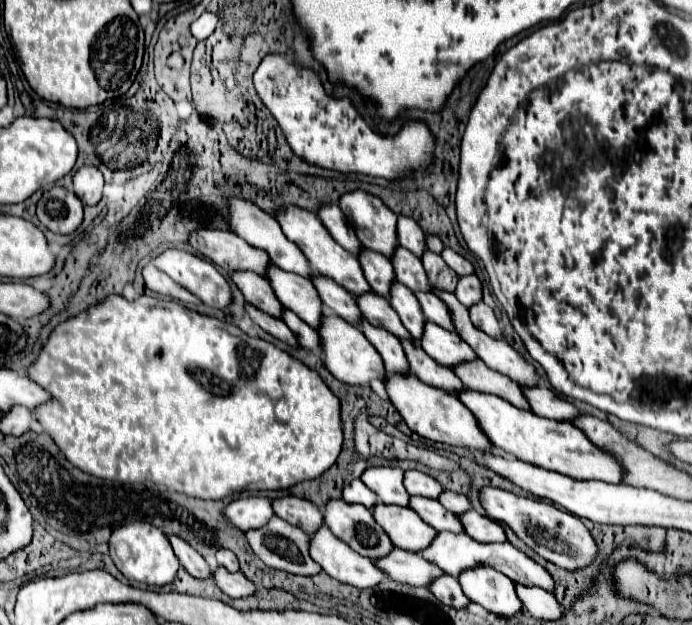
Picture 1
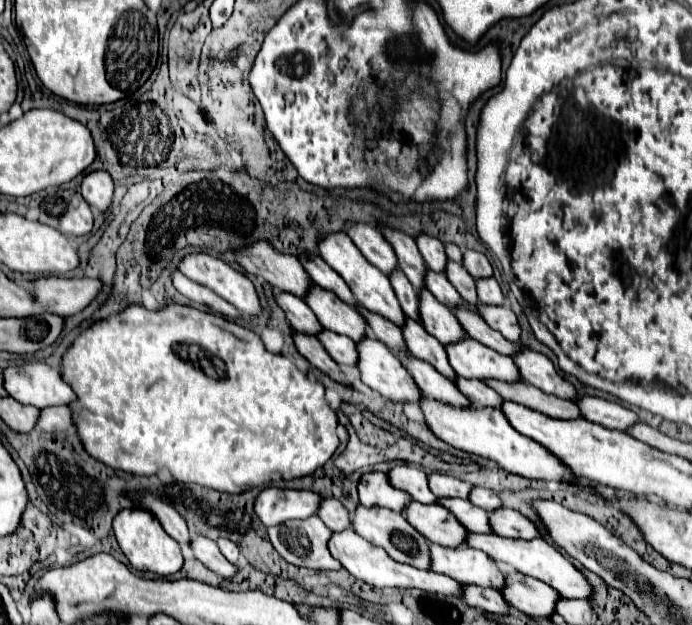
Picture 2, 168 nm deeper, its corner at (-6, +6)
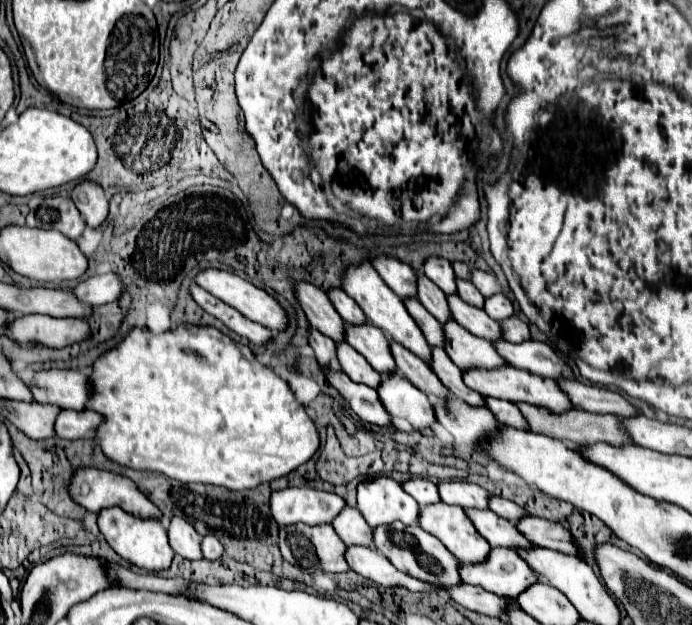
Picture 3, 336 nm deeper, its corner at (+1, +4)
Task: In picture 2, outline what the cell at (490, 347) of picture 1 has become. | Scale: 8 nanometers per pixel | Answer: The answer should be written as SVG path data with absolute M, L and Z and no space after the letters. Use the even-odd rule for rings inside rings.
M523 347L521 351L515 351L511 355L511 359L517 365L519 375L521 375L521 379L525 383L535 385L541 391L551 393L551 395L557 395L557 397L563 397L563 399L575 399L577 397L577 391L573 389L573 385L567 383L555 371L555 365L545 355Z

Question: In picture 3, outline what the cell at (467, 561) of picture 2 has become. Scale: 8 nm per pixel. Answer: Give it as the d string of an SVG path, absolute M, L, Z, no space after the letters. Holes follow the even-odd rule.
M492 549L484 565L462 565L460 573L464 583L504 593L504 597L518 597L530 585L538 583L538 575L512 549Z

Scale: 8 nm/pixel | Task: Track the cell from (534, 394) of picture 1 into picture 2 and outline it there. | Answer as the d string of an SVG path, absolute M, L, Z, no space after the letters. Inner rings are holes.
M579 397L573 401L579 407L579 413L583 419L587 419L591 423L599 423L607 429L625 431L627 427L637 423L637 415L633 411L627 411L625 407L617 405L617 403L597 399L597 397Z

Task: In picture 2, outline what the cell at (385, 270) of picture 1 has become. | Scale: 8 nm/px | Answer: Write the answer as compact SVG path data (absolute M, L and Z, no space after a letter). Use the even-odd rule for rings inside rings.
M395 269L391 275L389 275L389 281L393 285L393 291L399 299L399 305L403 309L405 315L409 315L411 319L419 319L417 315L417 289L411 287L409 279L403 275L403 271Z

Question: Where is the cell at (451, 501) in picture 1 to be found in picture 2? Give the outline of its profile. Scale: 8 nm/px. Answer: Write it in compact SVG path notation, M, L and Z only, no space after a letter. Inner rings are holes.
M475 487L469 495L469 501L475 503L477 507L485 509L485 511L495 511L501 507L501 501L499 501L499 495L491 489L483 489L483 487Z

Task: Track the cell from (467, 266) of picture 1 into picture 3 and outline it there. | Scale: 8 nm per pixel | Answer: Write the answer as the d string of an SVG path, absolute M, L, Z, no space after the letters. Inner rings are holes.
M472 269L472 277L470 277L470 281L478 287L478 291L480 291L484 297L492 297L492 295L500 293L500 285L496 283L496 277L494 277L492 273Z

